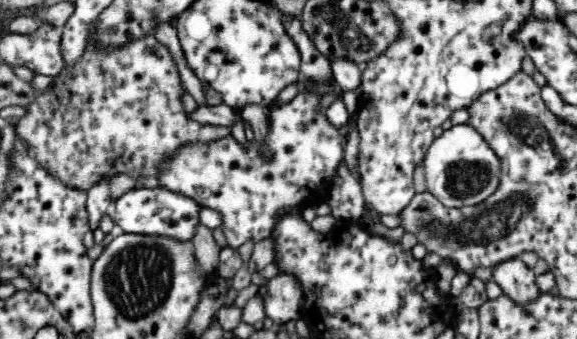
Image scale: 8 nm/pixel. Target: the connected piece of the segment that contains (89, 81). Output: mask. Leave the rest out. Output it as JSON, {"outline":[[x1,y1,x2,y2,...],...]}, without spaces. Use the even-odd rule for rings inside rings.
{"outline":[[97,19,89,24,88,44,83,55,71,66,65,64,46,88,35,90,35,100,25,106,25,114,16,123,16,134,39,167,59,179,59,183,87,194,95,183,109,183,117,174,127,174,140,186,140,177,158,178,162,166,181,147,209,144,234,134,229,127,201,124,190,117,182,101,188,90,181,80,177,63,154,32,131,40,123,47,109,49,109,45,101,45,94,38]]}

